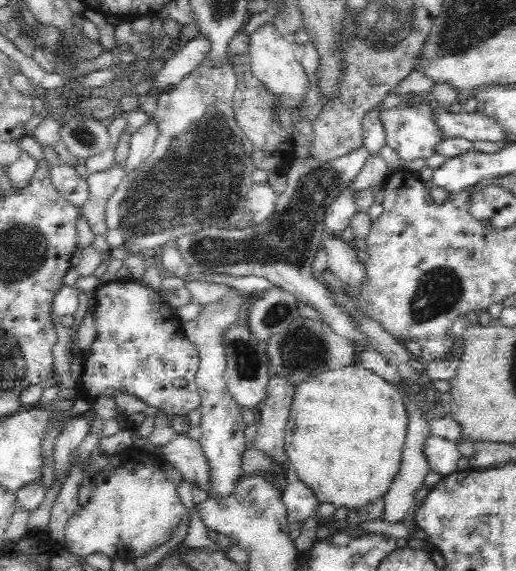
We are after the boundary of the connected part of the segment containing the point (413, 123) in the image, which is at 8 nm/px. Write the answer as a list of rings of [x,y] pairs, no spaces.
[[[426,103],[419,105],[397,106],[379,112],[385,131],[386,143],[396,151],[402,161],[425,160],[437,153],[438,145],[448,138],[444,126],[438,122],[438,116]]]

